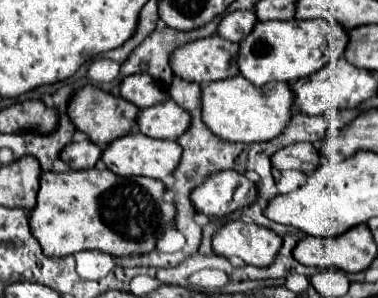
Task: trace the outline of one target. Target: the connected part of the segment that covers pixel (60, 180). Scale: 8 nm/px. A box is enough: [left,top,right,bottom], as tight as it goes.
[30,168,176,258]

